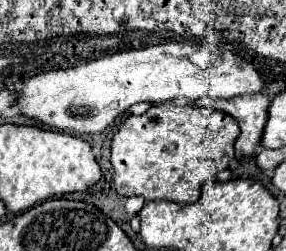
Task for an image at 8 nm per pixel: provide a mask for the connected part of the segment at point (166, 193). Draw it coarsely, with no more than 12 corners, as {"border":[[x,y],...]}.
{"border":[[153,105],[111,141],[121,197],[193,203],[239,125]]}

